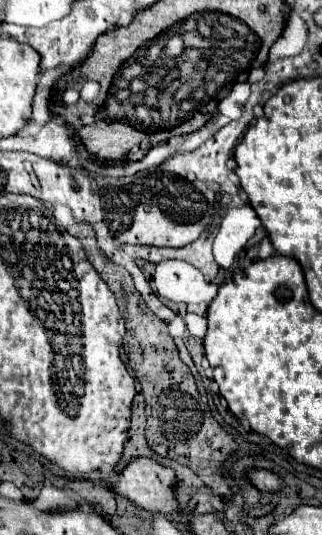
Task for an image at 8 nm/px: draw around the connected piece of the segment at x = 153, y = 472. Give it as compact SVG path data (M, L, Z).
M133 457L117 475L117 481L111 483L111 489L145 511L177 517L177 501L171 491L173 483L173 469L159 465L149 457Z

